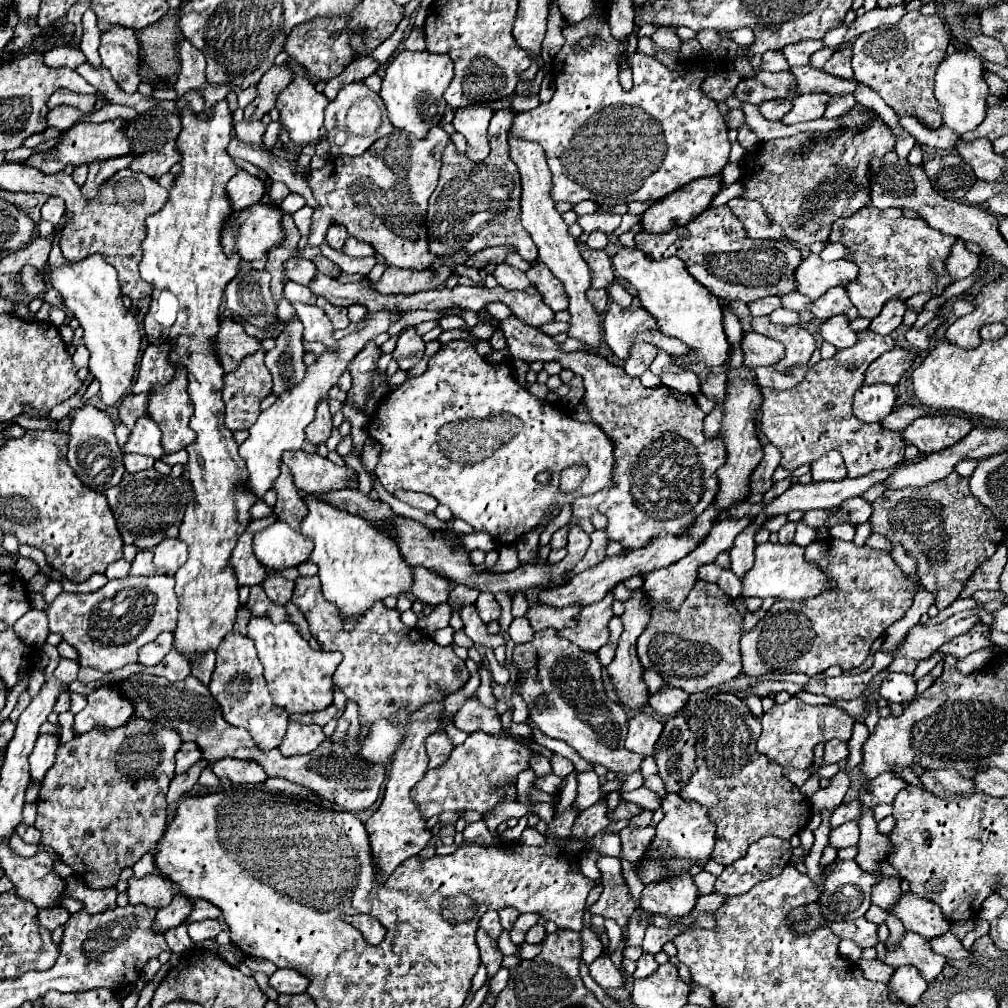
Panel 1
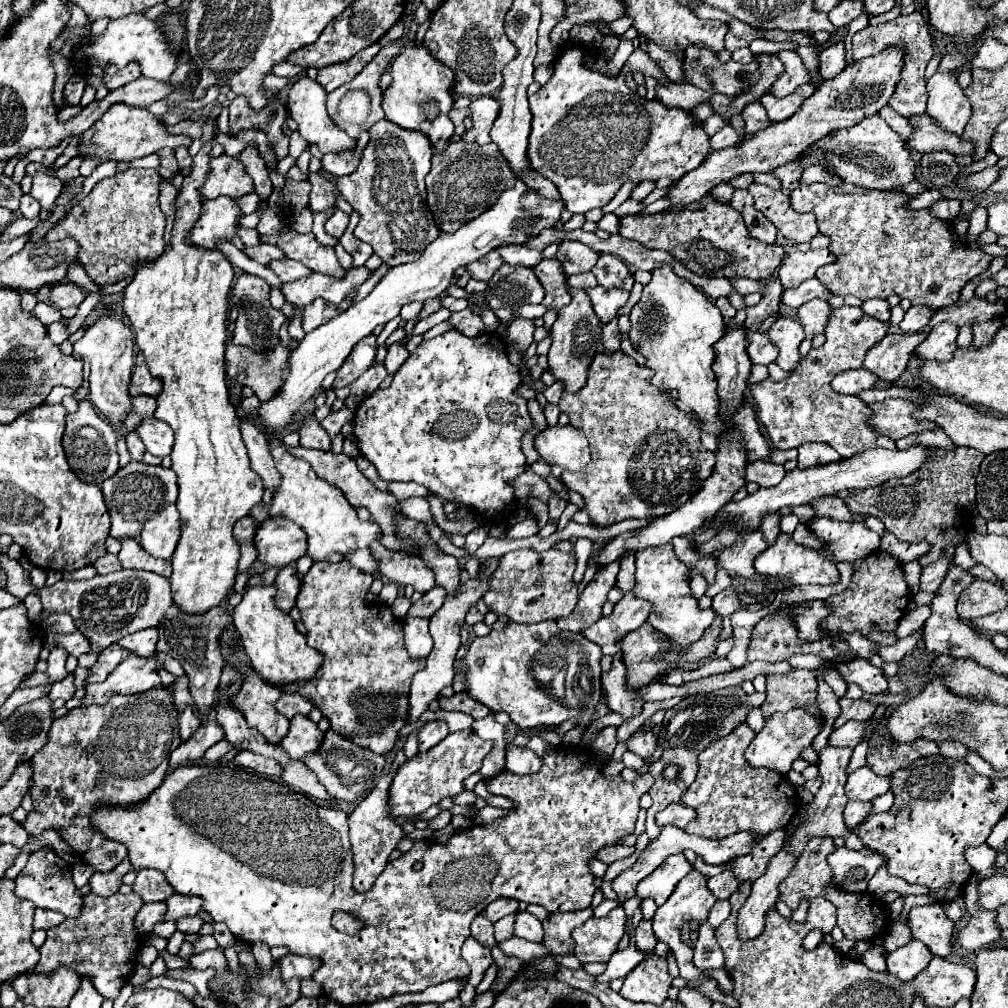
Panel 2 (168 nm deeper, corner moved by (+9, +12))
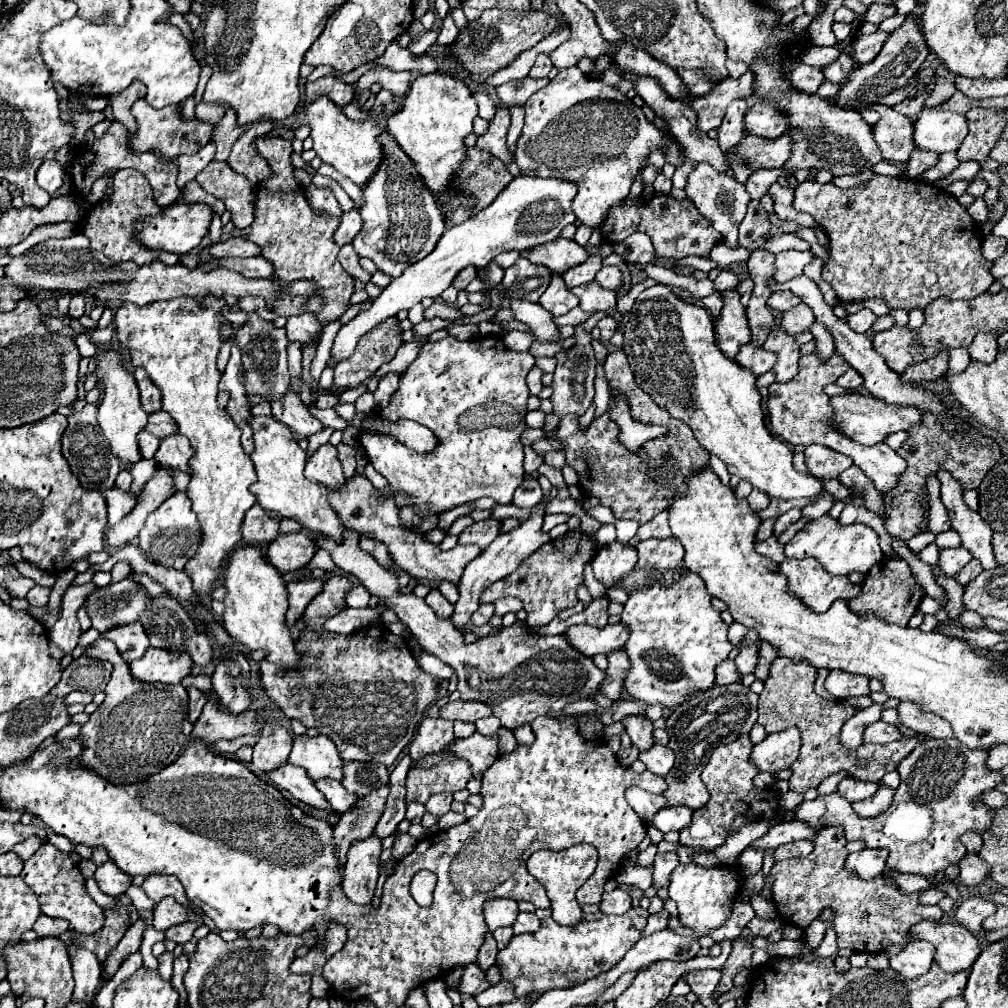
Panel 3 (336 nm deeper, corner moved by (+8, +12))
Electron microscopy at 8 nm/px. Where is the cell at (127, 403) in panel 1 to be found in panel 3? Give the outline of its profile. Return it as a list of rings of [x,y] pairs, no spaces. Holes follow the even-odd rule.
[[[160,410],[160,412],[152,412],[152,416],[148,416],[148,424],[144,426],[146,432],[158,436],[158,438],[164,438],[164,436],[170,436],[170,434],[176,434],[178,426],[176,422],[170,418],[168,412]]]

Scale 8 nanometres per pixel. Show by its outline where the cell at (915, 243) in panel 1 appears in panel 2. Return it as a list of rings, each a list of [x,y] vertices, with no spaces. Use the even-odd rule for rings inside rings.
[[[801,184],[791,192],[791,208],[801,214],[813,212],[817,216],[819,230],[831,238],[829,250],[837,256],[837,260],[819,268],[815,276],[831,294],[837,296],[853,294],[859,300],[885,300],[887,296],[897,294],[899,298],[907,298],[913,306],[929,306],[931,310],[937,310],[957,302],[963,286],[975,276],[983,274],[993,260],[993,256],[985,254],[981,248],[953,244],[953,234],[947,222],[935,218],[929,210],[909,210],[907,196],[903,192],[867,190],[853,184],[843,184],[837,188],[829,184]]]

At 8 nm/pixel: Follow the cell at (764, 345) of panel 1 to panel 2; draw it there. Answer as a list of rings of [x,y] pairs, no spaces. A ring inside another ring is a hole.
[[[749,332],[747,336],[749,340],[749,346],[747,346],[747,354],[751,358],[753,364],[771,364],[777,360],[777,348],[775,344],[769,342],[767,334],[761,334],[761,332]]]

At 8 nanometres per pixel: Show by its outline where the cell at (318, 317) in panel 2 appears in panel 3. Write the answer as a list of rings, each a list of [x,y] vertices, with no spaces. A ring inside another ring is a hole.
[[[302,312],[300,316],[290,316],[286,322],[288,340],[298,340],[302,344],[312,342],[314,336],[318,336],[322,330],[320,320],[316,320],[314,312]]]

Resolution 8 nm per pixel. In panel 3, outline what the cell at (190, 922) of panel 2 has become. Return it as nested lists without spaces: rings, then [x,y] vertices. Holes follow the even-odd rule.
[[[184,922],[184,924],[180,924],[180,926],[168,928],[168,930],[166,930],[166,938],[174,940],[174,942],[178,942],[178,944],[184,944],[184,942],[188,942],[188,940],[192,938],[192,934],[194,934],[196,928],[198,928],[196,922]]]

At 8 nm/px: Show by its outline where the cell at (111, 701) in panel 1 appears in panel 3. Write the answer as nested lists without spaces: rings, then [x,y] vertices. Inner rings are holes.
[[[148,648],[146,656],[130,662],[130,674],[140,682],[178,684],[190,674],[192,660],[188,654],[172,654],[162,648]]]

